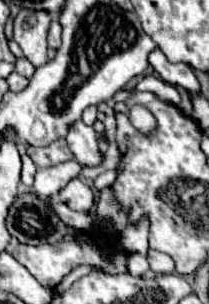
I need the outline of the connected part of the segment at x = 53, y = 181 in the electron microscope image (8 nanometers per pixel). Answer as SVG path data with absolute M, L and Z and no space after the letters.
M67 160L63 164L55 164L49 168L37 168L33 190L43 196L57 196L59 190L75 176L79 176L81 166L75 160Z

